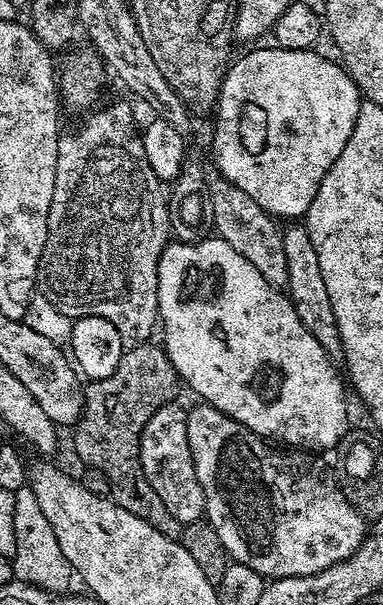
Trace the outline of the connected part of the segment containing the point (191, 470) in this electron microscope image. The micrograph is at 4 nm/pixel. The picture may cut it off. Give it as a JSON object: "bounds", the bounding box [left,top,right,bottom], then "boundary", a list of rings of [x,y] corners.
{"bounds":[140,404,205,524],"boundary":[[[169,404],[158,408],[150,420],[146,420],[146,428],[142,428],[140,437],[140,463],[146,480],[150,480],[150,488],[158,492],[162,504],[182,524],[198,522],[205,517],[204,493],[202,484],[196,479],[194,460],[190,452],[190,440],[186,432],[188,419],[185,407]]]}

